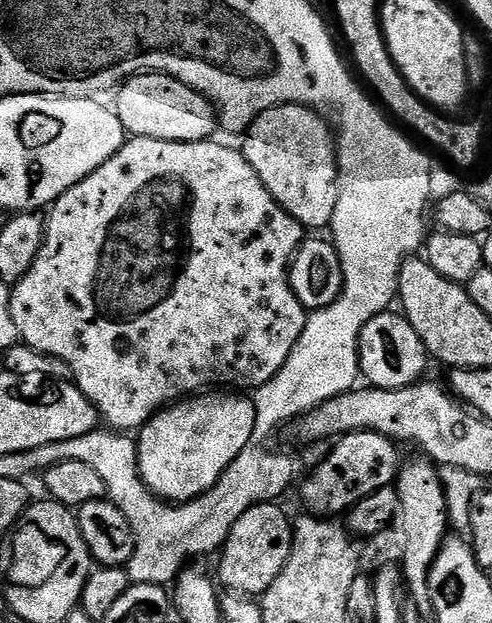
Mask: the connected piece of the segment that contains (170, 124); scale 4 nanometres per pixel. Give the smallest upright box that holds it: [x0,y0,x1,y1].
[116,72,216,142]

